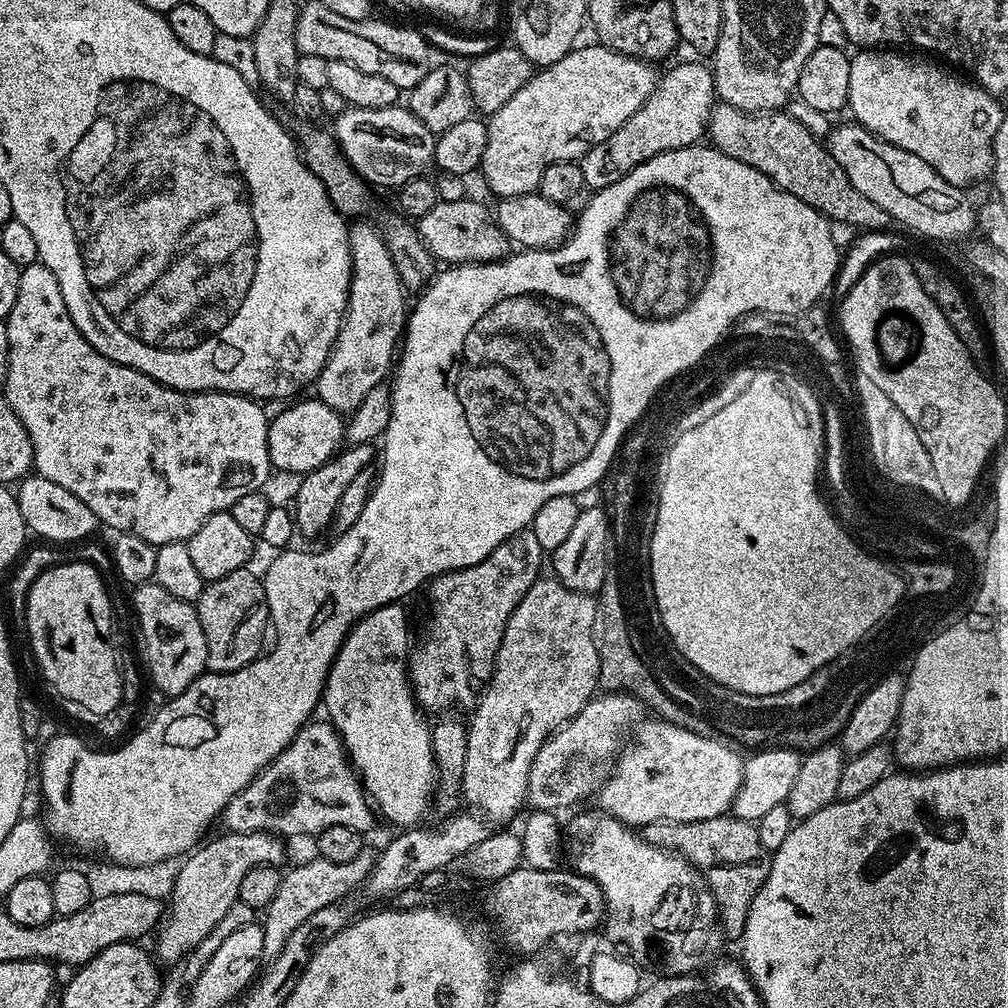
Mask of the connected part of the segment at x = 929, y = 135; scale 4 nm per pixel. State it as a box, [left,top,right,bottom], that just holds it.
[848,46,1006,186]

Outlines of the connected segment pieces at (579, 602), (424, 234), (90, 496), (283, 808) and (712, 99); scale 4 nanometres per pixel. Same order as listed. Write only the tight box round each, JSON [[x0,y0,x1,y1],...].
[[462,578,599,826],[418,198,509,266],[2,263,273,545],[223,722,374,838],[578,64,717,190]]

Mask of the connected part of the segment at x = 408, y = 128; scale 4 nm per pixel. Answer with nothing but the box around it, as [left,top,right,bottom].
[334,106,436,190]

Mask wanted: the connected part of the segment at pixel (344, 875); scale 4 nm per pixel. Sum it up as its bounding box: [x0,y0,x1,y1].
[262,850,374,958]

